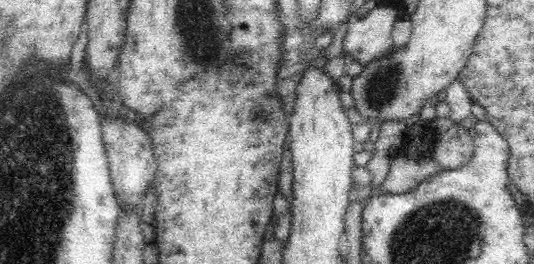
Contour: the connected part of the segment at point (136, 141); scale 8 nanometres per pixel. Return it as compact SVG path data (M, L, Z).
M118 117L102 119L101 130L108 158L108 173L114 196L116 196L118 206L120 206L120 213L136 210L151 187L157 170L151 137L147 132L147 128L139 124L139 122L129 123L118 119Z

